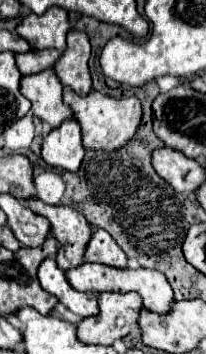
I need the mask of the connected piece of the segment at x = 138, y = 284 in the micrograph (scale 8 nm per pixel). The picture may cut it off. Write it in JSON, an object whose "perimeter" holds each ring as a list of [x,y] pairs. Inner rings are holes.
{"perimeter":[[[87,262],[87,264],[79,266],[79,268],[67,270],[65,274],[67,274],[69,284],[75,290],[81,290],[81,292],[97,292],[97,294],[99,292],[139,292],[141,298],[143,298],[143,302],[145,302],[145,308],[151,310],[151,312],[157,312],[157,314],[171,312],[171,304],[175,302],[171,284],[157,270],[145,270],[145,268],[115,270],[113,266],[103,266],[103,264],[91,264],[91,262]]]}

